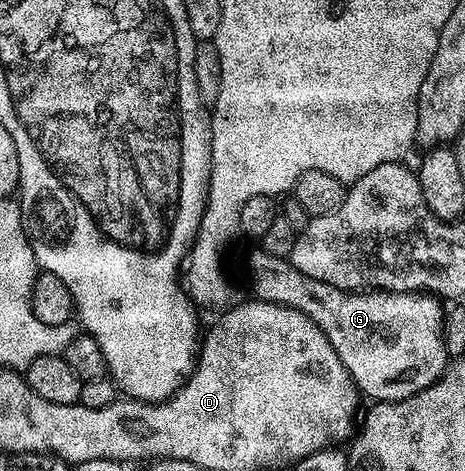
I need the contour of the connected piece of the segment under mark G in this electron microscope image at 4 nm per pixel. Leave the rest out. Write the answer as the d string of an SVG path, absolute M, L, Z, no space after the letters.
M256 251L248 259L251 268L251 289L260 301L275 301L279 305L288 305L291 309L300 309L318 323L323 333L337 351L341 363L354 379L355 386L364 398L372 397L372 402L400 401L406 397L425 391L434 381L438 381L447 370L449 354L447 344L443 341L443 324L445 309L442 309L440 298L426 292L388 293L386 291L348 291L338 289L329 283L309 279L301 275L286 257L269 255Z

